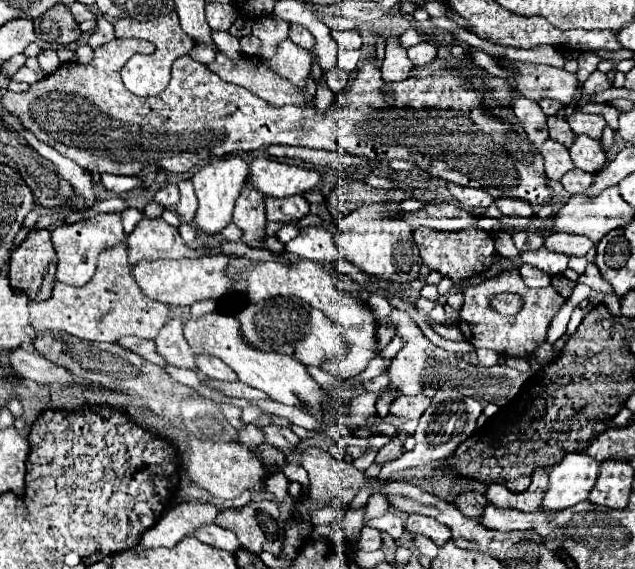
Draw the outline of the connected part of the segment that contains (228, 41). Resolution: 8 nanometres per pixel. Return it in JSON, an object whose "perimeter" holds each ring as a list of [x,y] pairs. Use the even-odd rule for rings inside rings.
{"perimeter":[[[212,31],[212,38],[214,38],[216,46],[220,46],[226,56],[230,56],[232,62],[238,62],[238,58],[244,56],[240,50],[240,40],[236,36],[225,31]]]}

